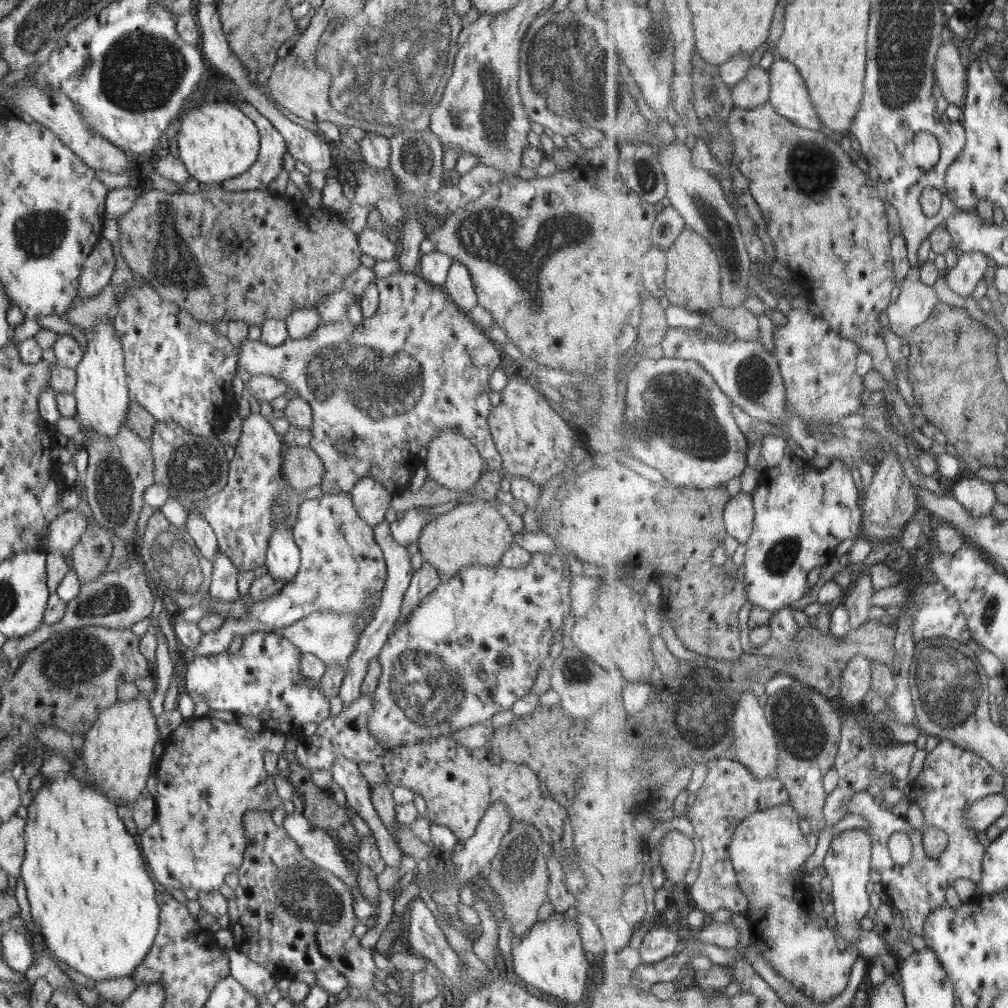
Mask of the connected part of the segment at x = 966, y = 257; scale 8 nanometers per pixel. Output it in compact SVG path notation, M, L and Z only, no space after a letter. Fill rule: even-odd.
M964 252L960 264L947 271L947 284L962 296L974 296L988 270L995 265L994 259L985 252Z

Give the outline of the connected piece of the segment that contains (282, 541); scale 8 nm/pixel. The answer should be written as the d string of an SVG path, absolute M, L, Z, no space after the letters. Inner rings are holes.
M280 523L270 535L266 551L265 565L276 580L282 579L285 584L296 576L301 556L294 540L293 529Z

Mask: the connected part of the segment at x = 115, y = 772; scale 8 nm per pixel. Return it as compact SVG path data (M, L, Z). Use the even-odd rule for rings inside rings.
M139 691L138 697L133 701L120 701L115 698L115 703L105 708L85 733L85 741L78 745L78 755L82 758L88 782L91 787L103 792L109 799L118 804L128 801L133 806L135 801L142 796L146 787L146 780L154 769L154 746L158 742L158 727L156 716L151 709L151 696L149 700Z

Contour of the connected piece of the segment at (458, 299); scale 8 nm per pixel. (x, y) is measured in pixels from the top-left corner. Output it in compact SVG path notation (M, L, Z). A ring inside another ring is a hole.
M455 259L452 260L446 282L441 287L457 308L467 313L478 303L468 268Z

